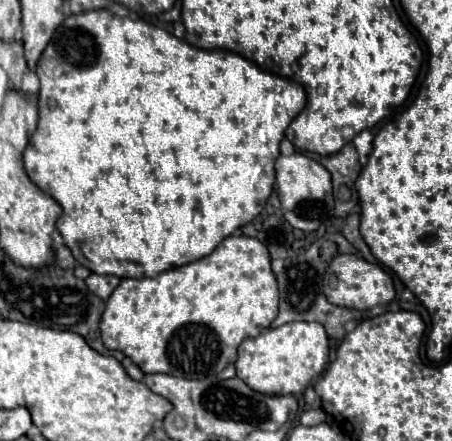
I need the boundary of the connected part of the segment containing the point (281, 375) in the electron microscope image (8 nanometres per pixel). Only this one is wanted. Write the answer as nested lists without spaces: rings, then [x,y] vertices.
[[[294,321],[276,329],[266,329],[254,339],[246,339],[238,349],[236,375],[264,395],[300,395],[314,375],[328,363],[328,337],[320,323]]]

